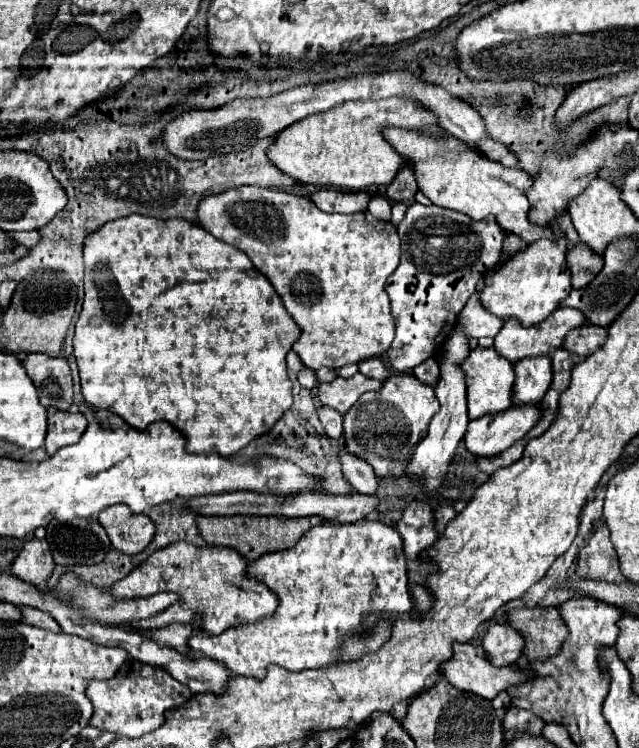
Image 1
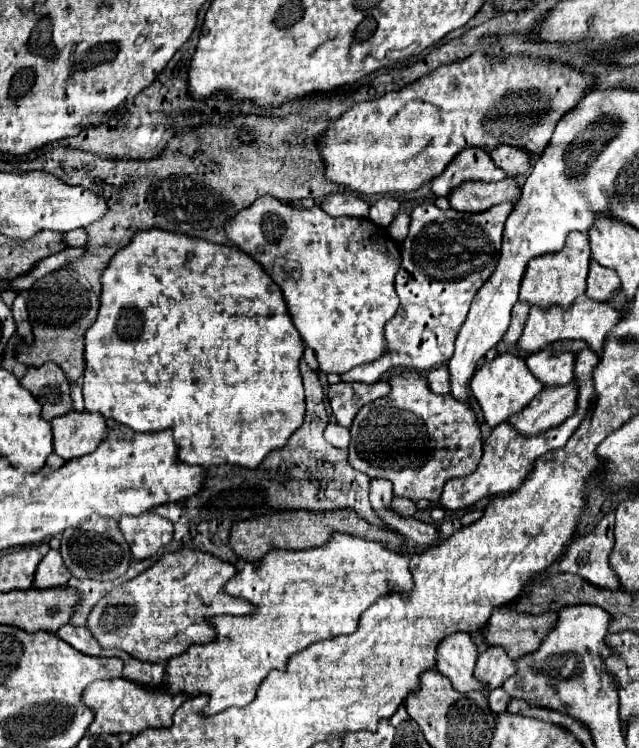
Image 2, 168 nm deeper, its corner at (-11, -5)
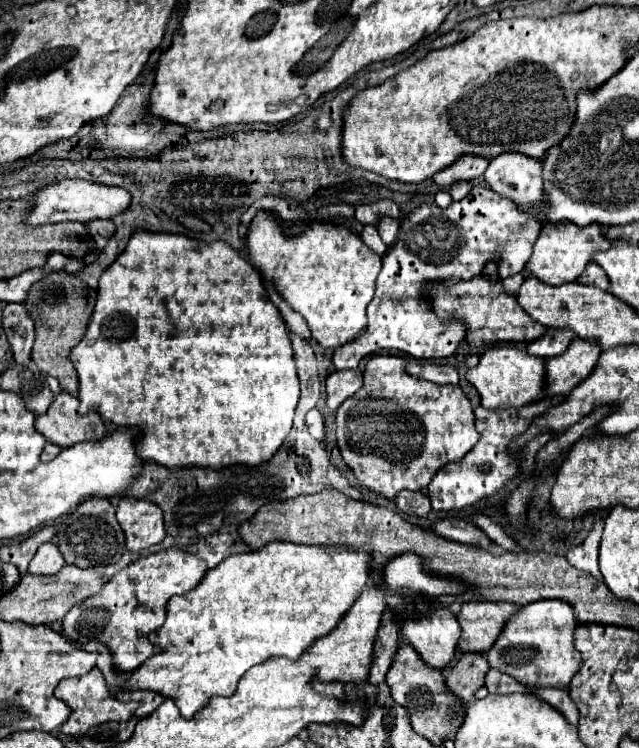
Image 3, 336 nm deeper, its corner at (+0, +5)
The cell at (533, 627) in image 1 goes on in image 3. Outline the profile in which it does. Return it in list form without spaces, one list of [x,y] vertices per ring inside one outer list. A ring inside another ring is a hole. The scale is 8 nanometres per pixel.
[[[466,602],[466,604],[462,604],[460,616],[456,614],[456,620],[460,622],[460,628],[462,628],[458,648],[462,652],[480,652],[480,654],[488,652],[492,648],[492,644],[496,642],[496,638],[500,636],[502,628],[508,620],[508,614],[512,616],[516,610],[518,610],[518,606],[506,604],[506,602]]]

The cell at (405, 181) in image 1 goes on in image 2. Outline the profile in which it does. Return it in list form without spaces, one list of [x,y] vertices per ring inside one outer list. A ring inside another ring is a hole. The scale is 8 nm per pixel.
[[[467,148],[451,160],[451,164],[431,180],[431,192],[435,196],[447,196],[449,190],[459,186],[465,180],[503,180],[507,178],[507,172],[501,172],[501,168],[495,166],[491,156],[483,148]]]

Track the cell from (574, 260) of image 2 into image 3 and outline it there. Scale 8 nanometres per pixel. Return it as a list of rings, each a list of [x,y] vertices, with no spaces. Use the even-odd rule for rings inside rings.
[[[574,222],[546,224],[534,244],[532,258],[526,264],[526,274],[536,274],[544,284],[550,286],[562,286],[566,282],[574,282],[592,262],[592,254],[608,250],[608,246],[612,244],[608,242],[608,238],[604,238],[602,226],[596,222],[588,226],[576,226]]]

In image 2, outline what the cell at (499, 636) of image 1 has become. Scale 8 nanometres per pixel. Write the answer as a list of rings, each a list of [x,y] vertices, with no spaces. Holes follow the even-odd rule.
[[[489,646],[477,660],[475,676],[487,684],[489,690],[501,686],[509,676],[515,674],[515,664],[507,650],[501,646]]]

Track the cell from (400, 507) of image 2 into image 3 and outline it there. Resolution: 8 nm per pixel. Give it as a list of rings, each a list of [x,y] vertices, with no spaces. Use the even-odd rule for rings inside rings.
[[[400,492],[396,498],[396,506],[406,512],[406,514],[414,514],[414,516],[426,516],[432,506],[430,506],[430,498],[422,492]]]

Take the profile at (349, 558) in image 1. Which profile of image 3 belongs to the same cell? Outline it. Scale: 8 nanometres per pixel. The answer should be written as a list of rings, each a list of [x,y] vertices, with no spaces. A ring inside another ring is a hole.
[[[270,542],[258,552],[234,554],[220,566],[206,572],[204,580],[182,596],[172,596],[166,606],[166,622],[150,640],[158,646],[158,654],[138,666],[120,686],[122,692],[152,690],[170,698],[180,708],[184,718],[194,718],[212,696],[232,696],[244,672],[272,656],[298,660],[304,650],[316,640],[336,628],[342,616],[360,596],[364,584],[370,580],[370,552],[368,548],[344,546],[300,546],[290,542]]]

